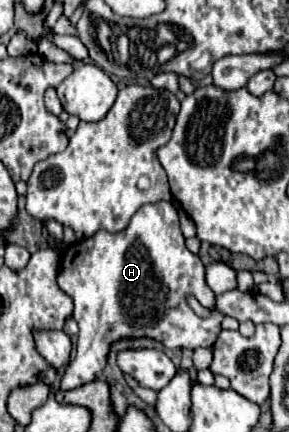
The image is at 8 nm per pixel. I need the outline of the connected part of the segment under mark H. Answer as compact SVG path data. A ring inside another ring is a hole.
M161 200L155 204L145 204L135 212L123 232L97 232L95 236L69 246L67 252L61 256L61 272L57 276L57 282L59 288L73 298L73 318L79 324L77 352L63 372L59 386L61 390L73 390L87 382L93 382L97 374L105 368L109 346L125 336L149 336L163 342L167 348L195 350L199 346L211 346L221 332L219 312L213 312L213 316L209 318L199 318L185 302L185 298L193 294L203 306L213 306L211 300L215 300L215 294L205 282L205 266L201 258L189 252L185 246L185 238L179 228L179 216L171 202Z

